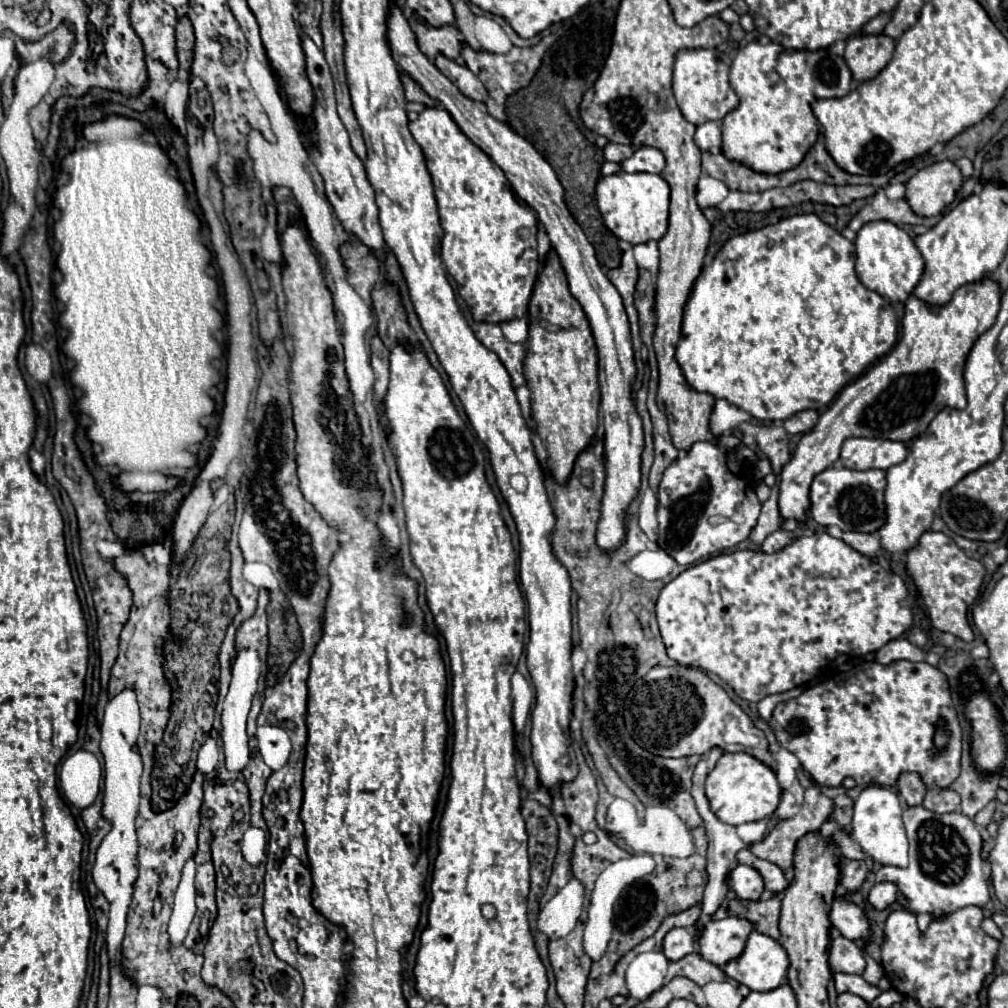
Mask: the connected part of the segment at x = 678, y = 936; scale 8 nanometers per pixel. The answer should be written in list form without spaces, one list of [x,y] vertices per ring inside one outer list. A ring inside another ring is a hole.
[[[673,928],[663,940],[663,954],[669,960],[681,960],[683,956],[695,952],[695,940],[687,928]]]

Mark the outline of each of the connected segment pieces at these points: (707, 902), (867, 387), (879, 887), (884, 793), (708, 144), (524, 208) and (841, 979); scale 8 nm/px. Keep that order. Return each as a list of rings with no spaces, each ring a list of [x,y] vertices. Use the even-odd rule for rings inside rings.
[[[713,748],[711,752],[703,754],[701,756],[701,762],[697,764],[695,768],[695,774],[693,774],[693,788],[691,788],[691,796],[697,804],[697,810],[705,822],[705,830],[707,830],[707,838],[709,838],[709,850],[707,850],[707,874],[709,874],[709,882],[707,882],[707,888],[705,888],[705,896],[703,896],[703,902],[701,902],[701,914],[705,916],[713,916],[717,912],[717,908],[721,906],[727,890],[729,890],[729,874],[731,870],[739,864],[737,862],[737,852],[741,848],[745,848],[745,842],[737,836],[737,828],[735,826],[729,826],[729,824],[723,824],[709,808],[709,800],[705,796],[705,780],[707,780],[707,774],[715,768],[719,756],[723,754],[721,748]]]
[[[989,278],[975,284],[961,286],[953,294],[951,302],[945,306],[925,304],[923,300],[917,300],[913,294],[907,298],[901,340],[895,344],[895,348],[887,356],[883,356],[883,360],[875,362],[863,376],[859,376],[859,380],[843,388],[843,392],[833,400],[833,404],[829,404],[829,408],[821,412],[815,428],[799,440],[797,450],[793,458],[789,460],[789,464],[783,466],[781,490],[779,490],[779,512],[785,520],[793,518],[797,522],[803,522],[807,518],[805,510],[809,508],[809,486],[819,472],[827,470],[839,458],[841,444],[847,438],[851,436],[887,438],[887,440],[899,440],[899,442],[909,444],[915,436],[927,430],[927,424],[931,424],[931,420],[943,408],[963,410],[967,406],[965,384],[963,384],[965,360],[971,352],[973,342],[995,324],[997,314],[999,314],[999,298],[1001,298],[999,286]]]
[[[879,882],[879,884],[875,884],[875,886],[871,888],[867,900],[869,900],[869,904],[871,904],[873,908],[885,910],[887,906],[891,906],[891,904],[895,902],[895,896],[897,896],[895,884],[891,884],[891,882]]]
[[[867,786],[859,794],[859,798],[855,800],[855,808],[853,808],[851,834],[853,834],[853,840],[861,846],[861,850],[865,854],[869,854],[881,866],[907,868],[907,864],[909,864],[909,856],[907,856],[909,842],[905,836],[901,806],[899,806],[899,798],[889,788]]]
[[[705,122],[697,126],[695,144],[707,152],[721,152],[721,122]]]
[[[425,108],[415,122],[409,122],[409,130],[423,150],[427,170],[433,178],[441,228],[445,232],[441,240],[441,260],[457,282],[459,296],[471,308],[475,322],[501,324],[513,318],[523,318],[539,274],[535,212],[515,196],[503,170],[459,130],[447,110]]]
[[[835,974],[835,988],[839,994],[851,992],[865,998],[867,1002],[873,1002],[883,992],[881,988],[865,982],[863,976],[857,976],[857,974]]]

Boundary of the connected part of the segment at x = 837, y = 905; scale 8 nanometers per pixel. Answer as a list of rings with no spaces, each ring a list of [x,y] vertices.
[[[845,898],[833,900],[829,920],[849,940],[863,940],[873,936],[873,932],[869,932],[871,924],[867,922],[865,912],[859,906],[849,904]]]

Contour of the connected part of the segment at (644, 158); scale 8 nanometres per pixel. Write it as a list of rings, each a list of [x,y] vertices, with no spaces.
[[[637,148],[635,154],[621,164],[623,172],[649,172],[661,174],[665,168],[665,158],[657,148]]]

